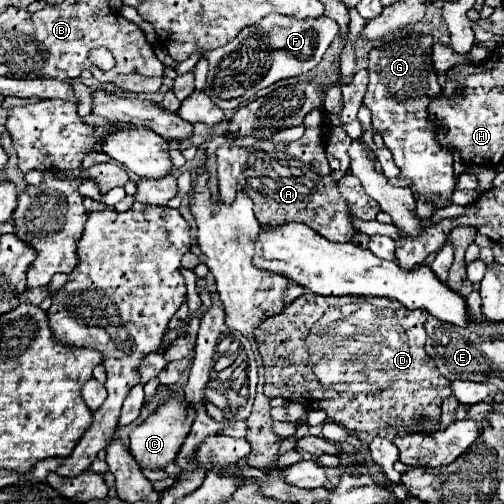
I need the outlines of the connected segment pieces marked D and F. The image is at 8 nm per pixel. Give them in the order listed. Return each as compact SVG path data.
M305 292L293 300L283 314L267 318L255 330L255 342L265 364L265 394L269 398L281 396L291 402L299 402L305 410L323 410L327 418L351 432L371 432L383 428L397 430L431 430L437 426L441 414L441 402L449 398L451 382L439 374L433 360L425 352L425 320L423 310L407 310L396 300L370 297L374 306L387 306L379 310L367 310L367 314L335 314L335 307L356 301L358 296L324 297L329 308L317 316L317 294Z
M269 14L261 22L243 28L237 38L227 46L205 54L209 60L205 94L223 110L239 108L247 100L251 100L259 90L283 78L301 76L313 66L317 66L337 32L337 22L327 16L297 20L279 14Z

